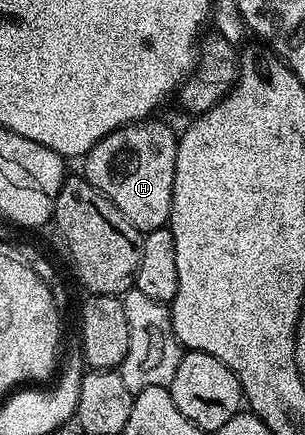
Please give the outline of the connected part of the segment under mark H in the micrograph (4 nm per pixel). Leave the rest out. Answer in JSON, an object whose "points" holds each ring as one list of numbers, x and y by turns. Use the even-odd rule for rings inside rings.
{"points":[[141,120,133,122,131,126,123,126,110,132,83,159,83,177,90,185,101,190,142,232,159,230,169,225,172,217,172,197,174,196,174,168,176,167,177,131,172,131,164,122,156,120]]}

